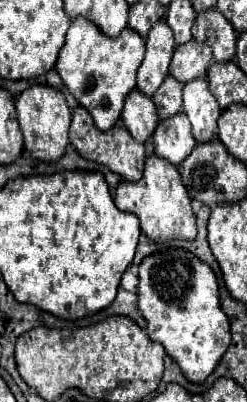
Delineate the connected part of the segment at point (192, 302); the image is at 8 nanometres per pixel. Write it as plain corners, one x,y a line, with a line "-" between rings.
168,248
146,256
138,266
138,278
138,310
146,320
148,336
164,346
190,382
204,382
230,346
230,322
220,304
214,270
192,252

